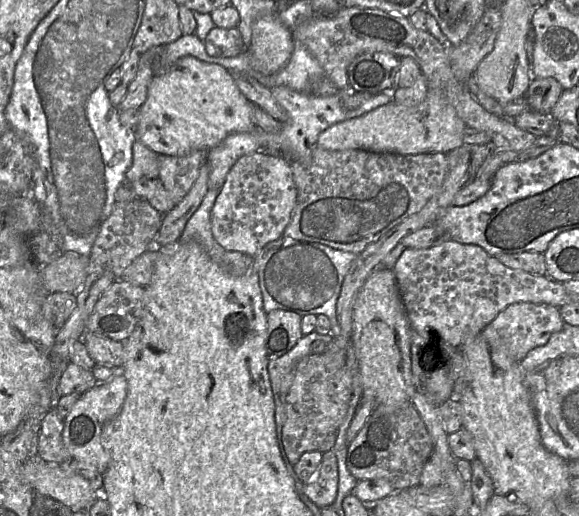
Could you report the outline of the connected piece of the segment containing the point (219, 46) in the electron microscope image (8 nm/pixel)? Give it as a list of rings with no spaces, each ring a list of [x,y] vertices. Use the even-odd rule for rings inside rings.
[[[214,27],[207,34],[204,44],[207,54],[213,57],[236,57],[247,48],[237,28]]]

